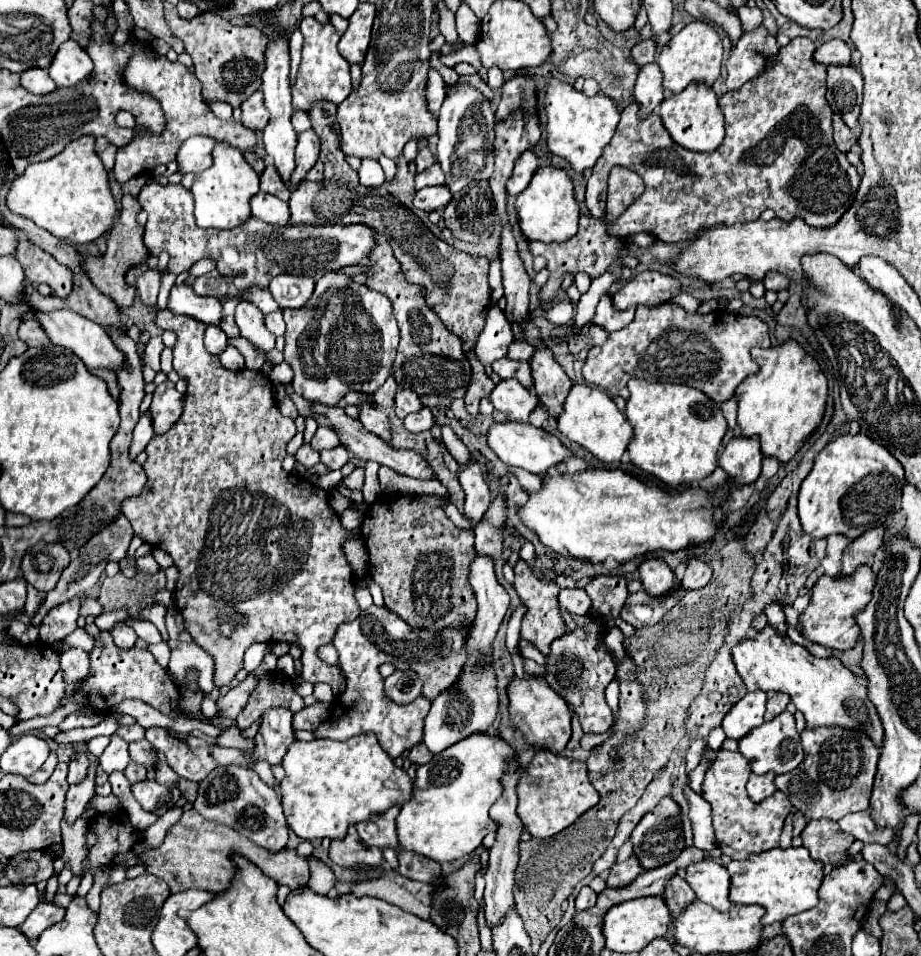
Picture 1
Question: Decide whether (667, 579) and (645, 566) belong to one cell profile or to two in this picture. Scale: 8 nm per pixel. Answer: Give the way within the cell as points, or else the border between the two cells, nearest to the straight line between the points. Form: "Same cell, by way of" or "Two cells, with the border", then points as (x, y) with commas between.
Same cell, by way of (649, 575)

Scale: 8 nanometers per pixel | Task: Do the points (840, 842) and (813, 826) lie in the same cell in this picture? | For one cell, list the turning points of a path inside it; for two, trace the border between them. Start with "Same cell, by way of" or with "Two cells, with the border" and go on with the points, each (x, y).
Same cell, by way of (825, 830)

